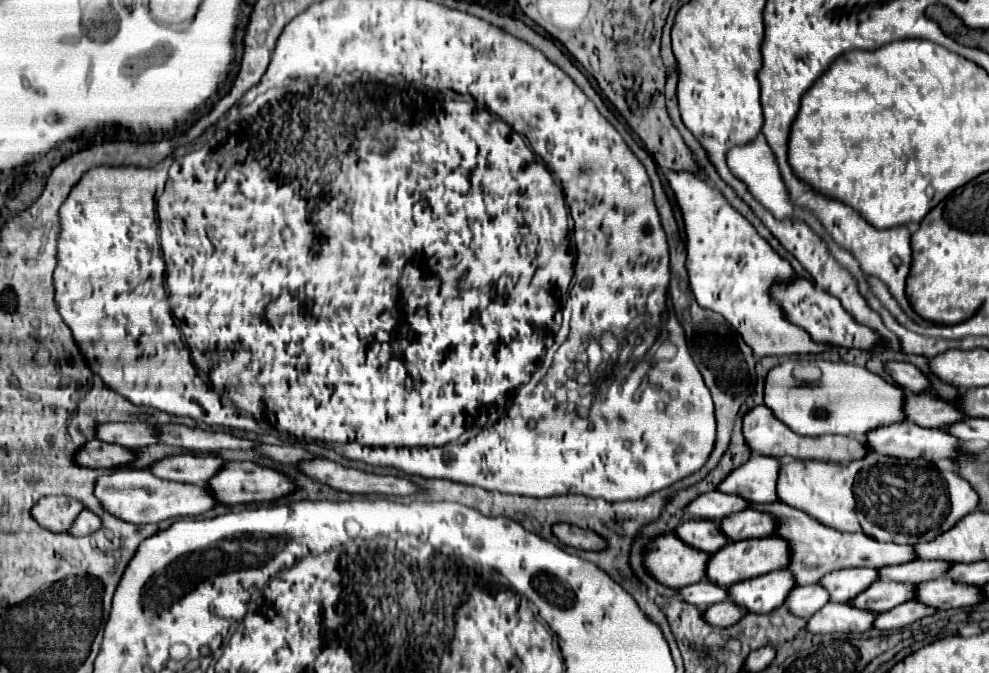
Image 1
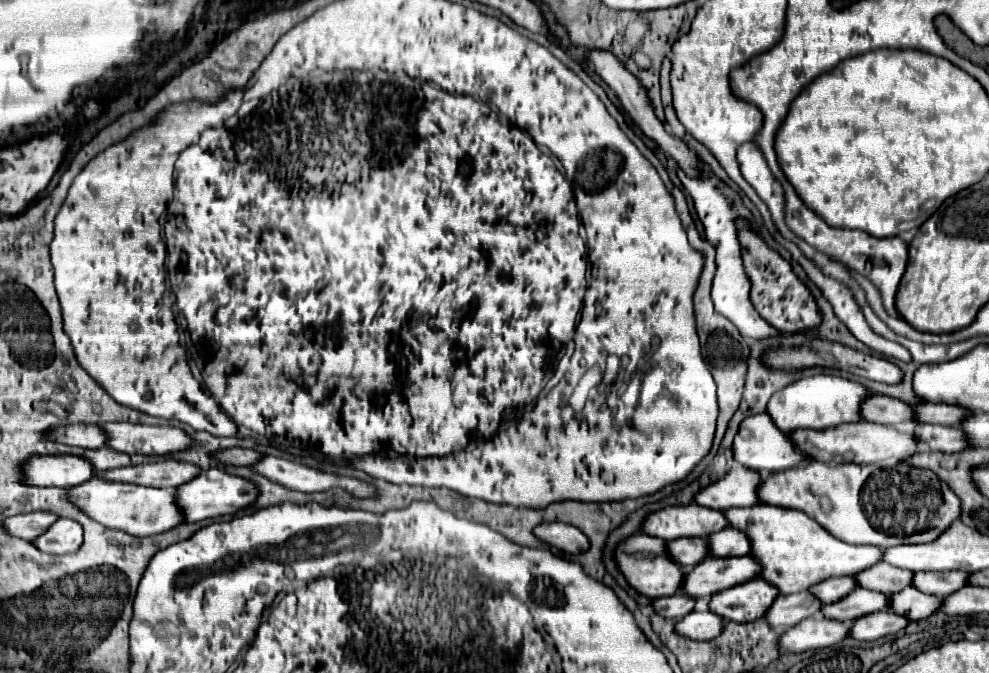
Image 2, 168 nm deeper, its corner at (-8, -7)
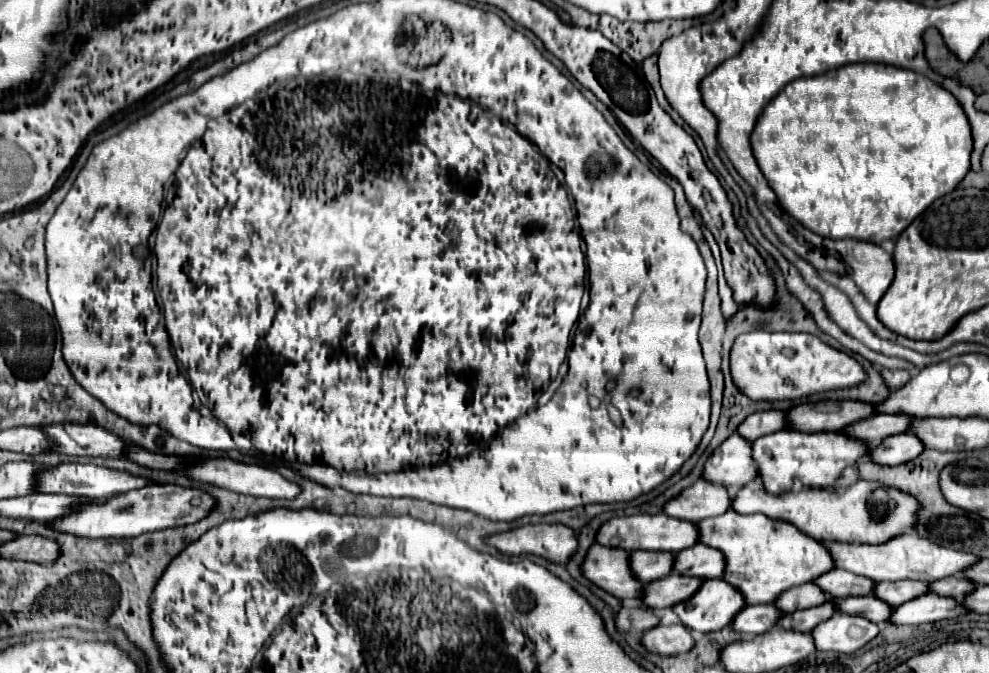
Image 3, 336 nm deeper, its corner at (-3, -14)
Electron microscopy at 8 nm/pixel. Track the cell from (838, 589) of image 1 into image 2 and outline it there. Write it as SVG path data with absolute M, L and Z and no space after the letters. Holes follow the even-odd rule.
M841 576L841 578L829 578L823 580L821 584L813 584L813 588L809 588L807 592L813 594L815 598L819 598L823 604L831 604L841 600L843 596L847 596L855 586L853 576Z

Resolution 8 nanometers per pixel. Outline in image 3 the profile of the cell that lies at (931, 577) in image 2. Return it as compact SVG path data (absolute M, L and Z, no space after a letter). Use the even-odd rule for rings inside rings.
M884 581L876 585L874 595L884 599L888 605L896 607L896 603L906 603L908 599L918 599L920 595L928 595L930 585L928 583L912 583L912 581Z

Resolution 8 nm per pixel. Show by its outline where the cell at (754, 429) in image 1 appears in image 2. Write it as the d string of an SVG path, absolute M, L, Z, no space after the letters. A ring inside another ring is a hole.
M765 412L757 416L749 416L749 420L743 420L739 424L739 432L733 438L733 460L755 472L763 472L763 470L777 472L777 470L795 468L795 466L805 464L805 460L801 460L797 452L793 452L793 444L785 440L785 434L769 420Z

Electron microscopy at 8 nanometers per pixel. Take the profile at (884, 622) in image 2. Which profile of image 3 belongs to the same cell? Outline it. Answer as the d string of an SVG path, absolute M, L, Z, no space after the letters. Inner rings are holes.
M832 615L832 619L820 623L812 635L818 651L854 653L862 649L880 633L880 627L858 615Z

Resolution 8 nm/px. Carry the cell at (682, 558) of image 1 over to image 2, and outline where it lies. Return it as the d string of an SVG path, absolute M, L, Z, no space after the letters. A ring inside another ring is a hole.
M633 534L625 540L621 540L615 548L615 562L619 572L625 576L631 588L635 588L639 594L649 598L661 598L661 596L673 596L683 580L681 568L669 560L665 552L665 540L649 538L645 534Z

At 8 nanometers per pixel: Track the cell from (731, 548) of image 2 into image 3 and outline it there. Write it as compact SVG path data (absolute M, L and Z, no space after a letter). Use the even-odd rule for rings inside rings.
M696 543L694 547L688 547L676 555L674 571L690 577L714 579L714 577L722 577L724 563L726 559L720 549L708 547L704 543Z

